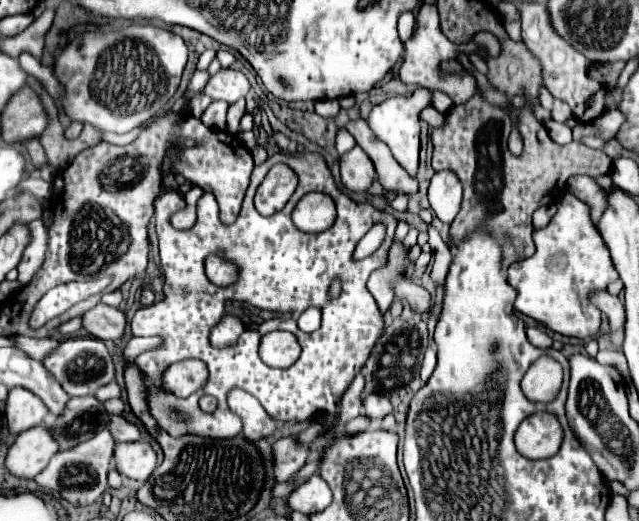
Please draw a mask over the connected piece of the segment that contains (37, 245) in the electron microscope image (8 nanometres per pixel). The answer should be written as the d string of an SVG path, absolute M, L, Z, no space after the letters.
M34 221L30 225L30 231L32 231L32 239L30 239L30 245L26 247L20 263L18 263L18 279L22 285L26 285L34 271L38 271L38 267L42 265L42 259L44 259L44 253L46 253L46 243L48 243L48 231L46 231L46 225L42 221Z

